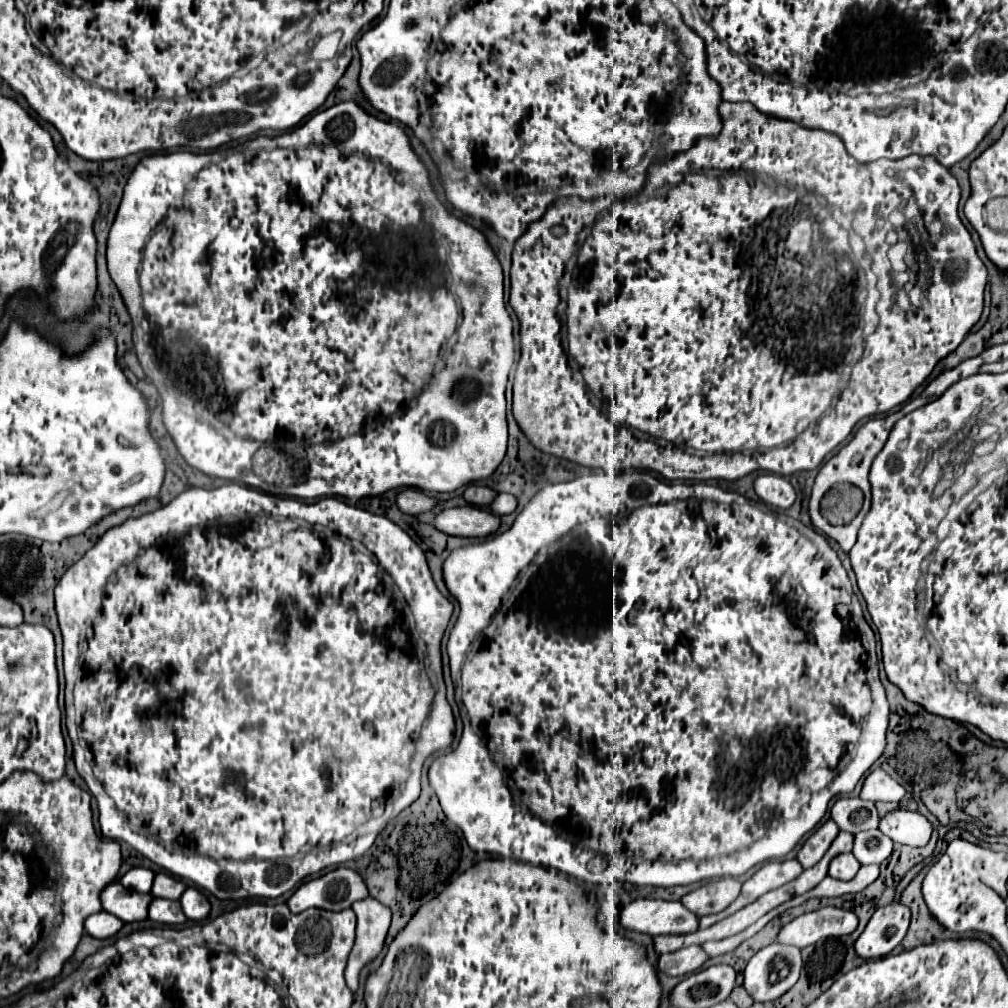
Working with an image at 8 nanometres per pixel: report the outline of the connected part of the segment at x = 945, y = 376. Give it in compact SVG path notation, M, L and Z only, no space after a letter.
M959 367L948 370L932 380L924 392L932 396L941 396L952 384L960 379Z

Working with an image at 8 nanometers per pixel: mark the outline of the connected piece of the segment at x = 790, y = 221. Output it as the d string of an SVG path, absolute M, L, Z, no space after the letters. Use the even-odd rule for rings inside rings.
M725 101L725 103L721 103L721 107L719 107L719 113L721 113L721 117L723 117L723 131L721 131L721 133L719 133L719 135L717 135L717 137L703 137L703 139L699 139L699 141L697 141L697 143L695 143L695 147L691 147L691 149L689 149L689 151L685 151L685 153L679 153L679 155L677 155L677 157L675 157L675 159L671 159L671 161L667 161L667 163L665 163L665 165L653 165L653 167L651 167L651 169L649 169L649 177L647 177L647 185L645 185L645 187L643 187L643 191L641 191L641 193L637 193L637 195L635 195L635 197L631 197L631 199L627 199L627 201L615 201L615 199L611 199L611 203L615 203L615 207L617 207L617 209L615 209L615 211L617 211L617 215L615 215L615 213L613 213L613 205L607 205L607 209L603 209L603 199L594 199L594 200L592 200L592 201L581 201L581 199L577 199L577 197L569 197L569 199L565 199L565 201L563 201L563 199L561 199L561 201L557 201L557 203L555 203L555 205L551 205L551 207L549 207L549 209L547 209L547 213L545 213L545 217L543 217L543 219L539 219L539 221L537 221L537 223L531 223L531 229L527 229L527 233L525 233L525 235L523 235L523 237L519 237L519 239L517 239L517 243L515 243L515 249L513 249L513 265L511 265L511 268L510 268L510 282L511 282L511 287L510 287L510 293L511 293L511 294L510 294L510 295L509 295L509 303L510 303L510 305L511 305L511 307L513 307L513 311L515 311L515 315L517 315L517 319L519 319L519 343L521 343L521 357L519 357L519 363L517 363L517 371L515 371L515 381L513 381L513 415L515 415L515 419L517 419L517 423L519 423L519 427L521 427L521 431L523 431L523 433L525 433L525 435L527 435L527 437L529 437L529 441L533 441L533 445L535 445L535 447L537 447L537 449L541 449L541 451L545 451L545 453L551 453L551 455L557 455L557 457L563 457L563 459L569 459L569 461L575 461L575 463L579 463L579 465L585 465L585 467L599 467L599 469L605 469L605 471L621 471L621 469L627 469L627 467L633 467L633 469L651 469L651 471L657 471L657 473L661 473L661 475L663 475L663 477L665 477L665 479L669 479L669 481L675 481L675 479L691 479L691 481L709 481L709 479L727 479L727 481L735 481L735 479L741 479L741 477L745 477L745 475L747 475L747 473L751 473L751 471L771 471L771 473L777 473L777 475L791 475L791 473L797 473L797 471L809 471L809 469L817 469L817 467L819 467L819 465L821 465L821 461L823 461L823 459L825 459L825 455L827 455L827 453L831 453L831 451L833 451L833 449L835 449L835 447L837 447L837 445L839 445L839 443L843 443L843 441L845 441L845 439L847 439L847 437L849 437L849 433L851 433L851 429L853 429L853 427L855 427L855 425L857 425L857 421L861 421L861 419L863 419L863 417L871 417L871 415L877 415L877 413L879 413L879 415L881 415L881 413L887 413L887 411L891 411L891 409L895 409L895 407L897 407L897 405L901 405L901 403L905 403L905 401L907 401L907 399L909 399L909 397L911 397L911 395L913 395L913 391L915 391L915 389L917 389L917 387L919 387L919 385L923 385L923 383L925 383L925 379L927 379L927 377L929 377L929 375L931 375L931 371L933 371L933 367L935 367L935 365L937 365L937 363L939 363L939 361L941 361L941 359L943 359L943 357L947 357L947 355L949 355L949 353L951 353L951 351L955 351L955 349L957 349L957 345L959 345L959 343L961 343L961 341L963 341L963 339L965 339L965 335L967 335L967 333L969 333L969 329L971 329L971 327L973 327L973 325L975 325L975 323L977 323L977 321L979 321L979 317L981 317L981 309L983 309L983 289L985 289L985 283L987 283L987 269L985 269L985 265L983 265L983 261L981 261L981 259L979 259L979 255L977 255L977 251L975 251L975 243L973 243L973 239L971 239L971 233L969 233L969 231L967 231L967 229L965 229L965 225L963 225L963 223L961 223L961 219L959 219L959 201L961 201L961 189L959 189L959 183L957 183L957 179L956 179L956 178L955 178L955 177L953 177L953 175L951 175L951 173L949 173L949 169L947 169L947 167L943 167L943 165L939 165L939 163L937 163L937 161L935 161L935 159L931 159L931 157L927 157L927 159L923 159L923 157L905 157L905 159L897 159L897 161L891 161L891 159L879 159L879 161L873 161L873 163L857 163L857 161L855 161L855 159L853 159L853 157L851 157L851 155L849 155L849 153L847 153L847 151L845 151L845 145L843 145L843 141L841 141L841 139L839 139L839 137L837 137L837 135L831 135L831 133L827 133L827 131L819 131L819 129L805 129L805 127L799 127L799 125L797 125L797 123L793 123L793 121L787 121L787 119L779 119L779 117L773 117L773 115L765 115L765 113L761 113L761 111L757 111L757 109L755 109L755 107L753 107L753 105L751 105L751 103L727 103L727 101ZM909 199L917 199L917 203L915 203L915 211L917 211L917 213L909 213L909 215L907 215L907 213L905 213L905 211L903 211L903 209L905 209L905 207L909 207L909 205L911 205L911 203L909 203ZM893 211L903 211L903 215L905 215L905 221L907 221L907 229L911 229L911 225L915 225L915 223L917 223L917 225L915 225L915 227L917 227L917 231L919 231L919 235L921 235L921 247L923 247L923 249L925 249L925 253L926 253L926 256L927 256L927 263L928 263L928 265L929 265L929 266L930 266L930 269L929 269L929 283L927 283L927 289L925 289L925 299L923 299L923 305L921 305L921 307L915 307L915 305L909 305L909 309L903 309L903 307L901 307L901 305L899 305L899 303L897 303L897 285L895 285L895 277L893 277L893 269L891 269L891 265L889 265L889 259L887 259L887 245L885 245L885 235L887 235L887 229L889 229L889 227L887 227L887 225L885 225L885 229L883 229L883 231L879 231L879 229L877 229L877 221L879 221L879 219L883 219L883 221L887 221L887 219L889 219L889 215L891 215L891 213L893 213ZM598 215L599 215L599 221L597 221L597 223L595 223L595 227L593 227L593 233L591 233L591 235L589 235L589 237L587 237L587 239L585 239L585 241L583 241L583 243L581 243L581 247L579 247L579 253L577 253L577 267L575 267L575 269L573 269L573 285L571 285L571 287L569 287L569 301L567 301L567 341L569 341L569 353L571 353L571 355L573 355L573 359L575 359L575 361L577 361L577 365L579 365L579 371L575 371L575 369L573 369L573 367L571 367L571 365L569 365L569 357L567 357L567 353L565 353L565 349L563 349L563 345L561 345L561 317L559 317L559 315L557 315L557 305L559 305L559 281L561 281L561 277L563 277L563 273L565 273L565 265L567 265L567 261L569 261L569 259L571 259L571 257L573 257L573 253L575 253L575 245L576 245L576 244L577 244L577 243L578 243L578 242L577 242L577 235L578 235L578 233L579 233L579 232L580 232L580 231L582 231L582 230L583 230L583 229L585 229L585 227L591 227L591 225L592 225L592 224L593 224L593 223L594 223L594 221L595 221L595 219L596 219L596 216L598 216ZM613 217L619 217L619 219L621 219L621 217L631 217L631 221L627 221L627 229L631 229L631 241L635 241L635 269L621 269L621 267L625 267L625 265L623 265L623 263L621 263L621 261L625 261L625 259L627 259L627 257L623 257L623 253L621 253L621 251L623 251L623 241L625 241L625 239L623 239L623 237L621 237L621 235L613 235L613 231L611 231L611 221L613 221ZM873 261L875 261L875 273L877 273L877 277L879 277L879 283L877 283L877 287L879 287L879 291L881 291L881 299L879 299L879 305L877 305L877 313L879 313L879 325L877 325L877 329L875 329L875 331L873 331L873 333L871 333L871 335L869 335L869 337L865 337L865 349L863 349L863 337L861 337L861 329L859 329L859 320L861 320L861 318L862 318L862 317L858 317L858 318L859 318L859 319L857 319L857 311L858 311L858 316L862 316L862 314L863 314L863 312L870 312L870 308L868 308L868 306L869 306L869 298L867 298L867 299L866 299L866 302L865 302L865 304L864 304L864 305L863 305L863 301L865 301L865 295L867 295L867 292L868 292L868 294L871 294L871 292L873 292L873 291L872 291L872 289L871 289L871 287L870 287L870 285L866 285L866 289L867 289L867 291L865 291L865 277L866 277L866 276L867 276L867 275L870 275L870 272L873 272L873 270L872 270L872 264L873 264ZM851 367L853 367L853 377L855 377L855 379L853 379L853 377L851 377L851 381L849 381L849 387L845 387L845 389L843 389L843 393L841 393L841 399L839 399L839 401L835 401L835 405L833 405L833 407L831 407L831 409L829 409L829 405L831 405L831 401L833 401L833 391L835 391L835 383L837 383L837 379L839 379L839 377L841 377L841 373L843 373L843 371L845 371L845 369L847 369L847 371L849 371L849 369L851 369Z

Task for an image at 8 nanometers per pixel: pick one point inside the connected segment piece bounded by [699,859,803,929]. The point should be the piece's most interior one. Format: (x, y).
(774, 874)

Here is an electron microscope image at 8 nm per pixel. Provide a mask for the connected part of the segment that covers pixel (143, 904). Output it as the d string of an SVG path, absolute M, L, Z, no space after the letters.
M117 881L107 885L101 893L101 905L107 913L119 917L123 923L133 923L133 921L143 921L147 919L147 907L151 903L151 895L135 893L129 889L123 889Z

